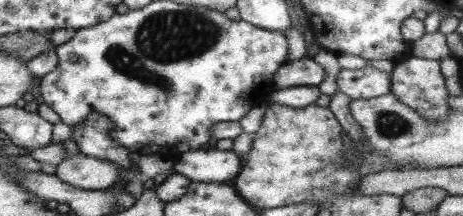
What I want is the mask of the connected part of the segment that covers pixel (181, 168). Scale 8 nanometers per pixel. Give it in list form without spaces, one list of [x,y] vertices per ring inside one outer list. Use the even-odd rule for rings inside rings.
[[[216,148],[190,150],[174,159],[173,172],[191,182],[222,184],[236,178],[241,158],[229,150]]]

